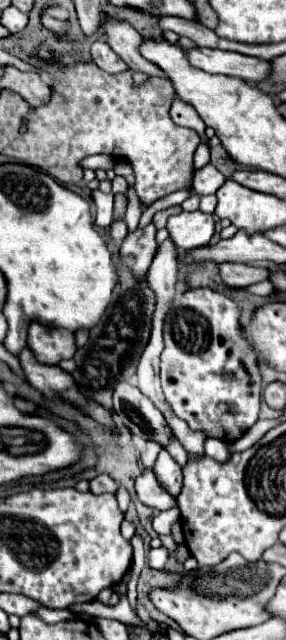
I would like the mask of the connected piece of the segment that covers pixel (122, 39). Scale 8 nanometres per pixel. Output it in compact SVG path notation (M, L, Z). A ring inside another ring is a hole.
M107 19L105 35L107 35L107 43L111 45L111 49L129 65L131 71L139 71L149 77L167 79L167 75L163 75L159 67L155 67L155 63L147 63L147 59L139 55L139 43L143 43L143 37L129 23Z

